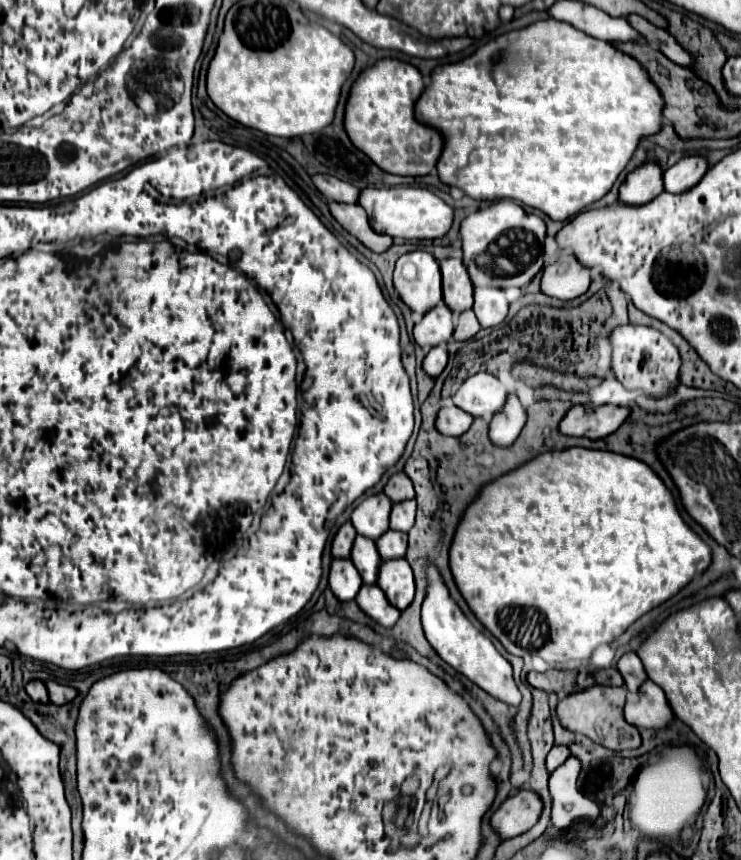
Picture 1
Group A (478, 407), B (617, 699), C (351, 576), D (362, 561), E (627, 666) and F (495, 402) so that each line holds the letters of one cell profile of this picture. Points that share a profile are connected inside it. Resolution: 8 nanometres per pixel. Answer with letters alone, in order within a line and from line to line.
A F
B
C
D
E

